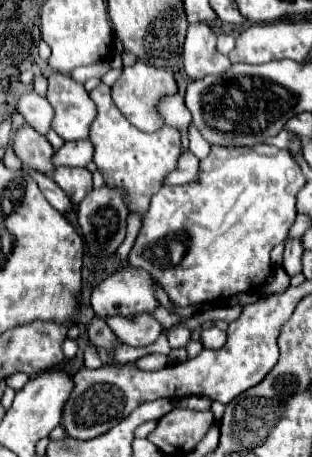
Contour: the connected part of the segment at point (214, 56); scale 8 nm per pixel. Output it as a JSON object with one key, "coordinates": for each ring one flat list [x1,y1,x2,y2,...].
{"coordinates":[[189,24,187,38,183,46,183,66,191,78,203,78,213,74,223,74,229,70,231,62,227,56,219,54,215,48,215,34,209,24]]}

